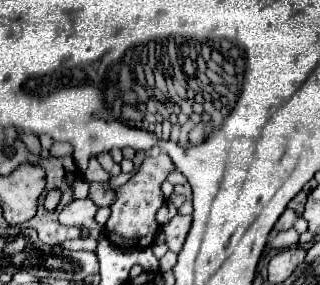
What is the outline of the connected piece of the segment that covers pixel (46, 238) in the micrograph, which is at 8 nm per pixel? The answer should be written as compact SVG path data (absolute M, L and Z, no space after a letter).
M39 200L37 214L31 218L31 228L35 228L39 232L39 240L43 244L61 244L65 240L81 238L81 230L79 228L67 228L67 226L59 224L59 216L57 214L41 212L41 200Z

